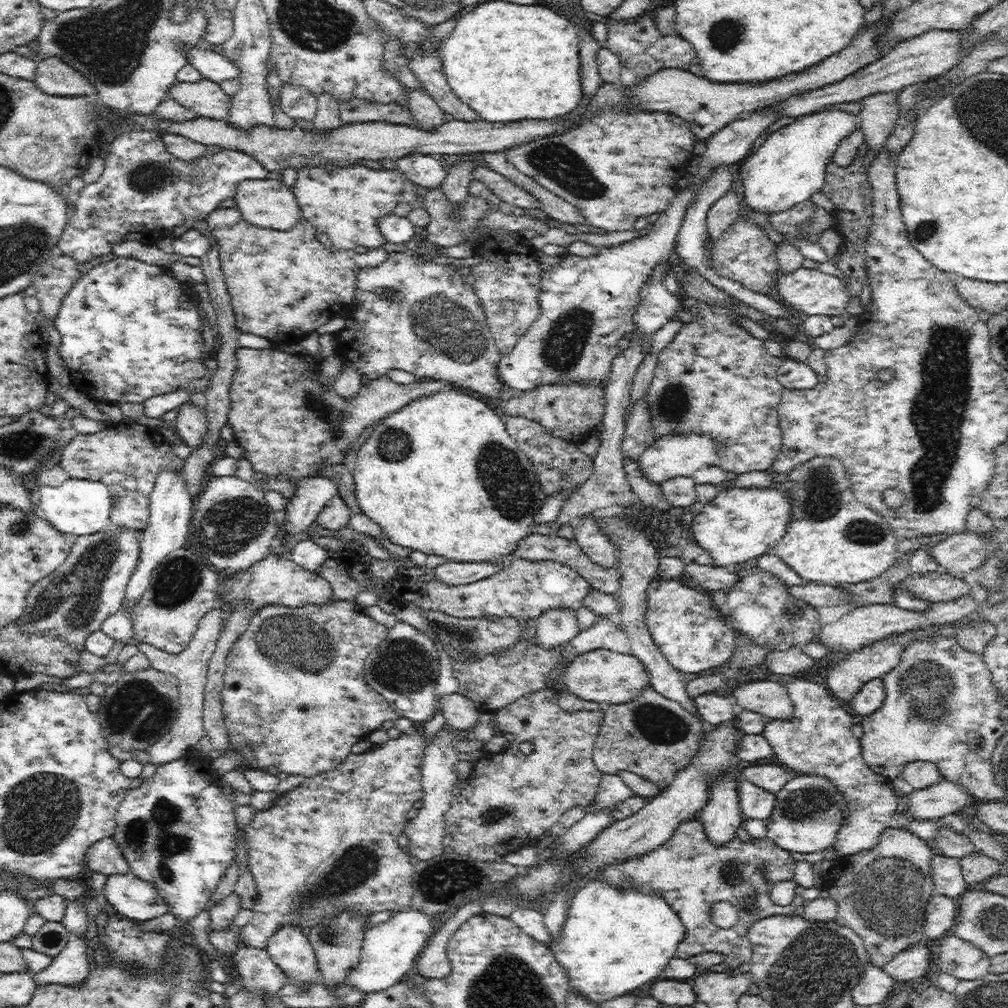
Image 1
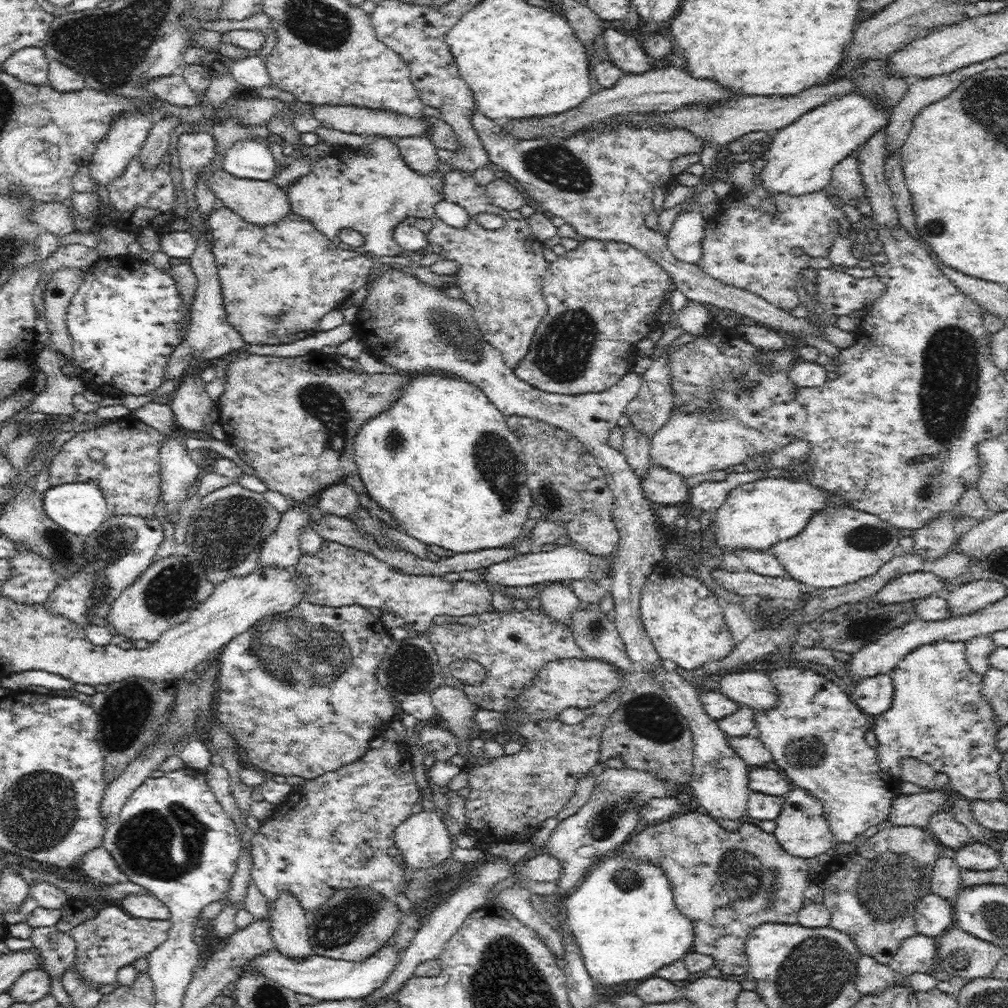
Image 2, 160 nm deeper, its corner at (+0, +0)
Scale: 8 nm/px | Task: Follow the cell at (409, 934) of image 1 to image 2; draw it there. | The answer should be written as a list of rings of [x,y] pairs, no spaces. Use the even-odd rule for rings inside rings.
[[[393,935],[388,945],[379,949],[378,953],[358,963],[334,960],[314,954],[304,958],[304,960],[295,960],[281,954],[273,947],[270,952],[246,963],[242,971],[255,972],[255,974],[260,974],[277,982],[280,986],[289,988],[292,992],[306,994],[316,1000],[358,1000],[372,995],[386,982],[393,968],[400,962],[400,957],[401,954],[398,954],[398,949],[394,949]]]

